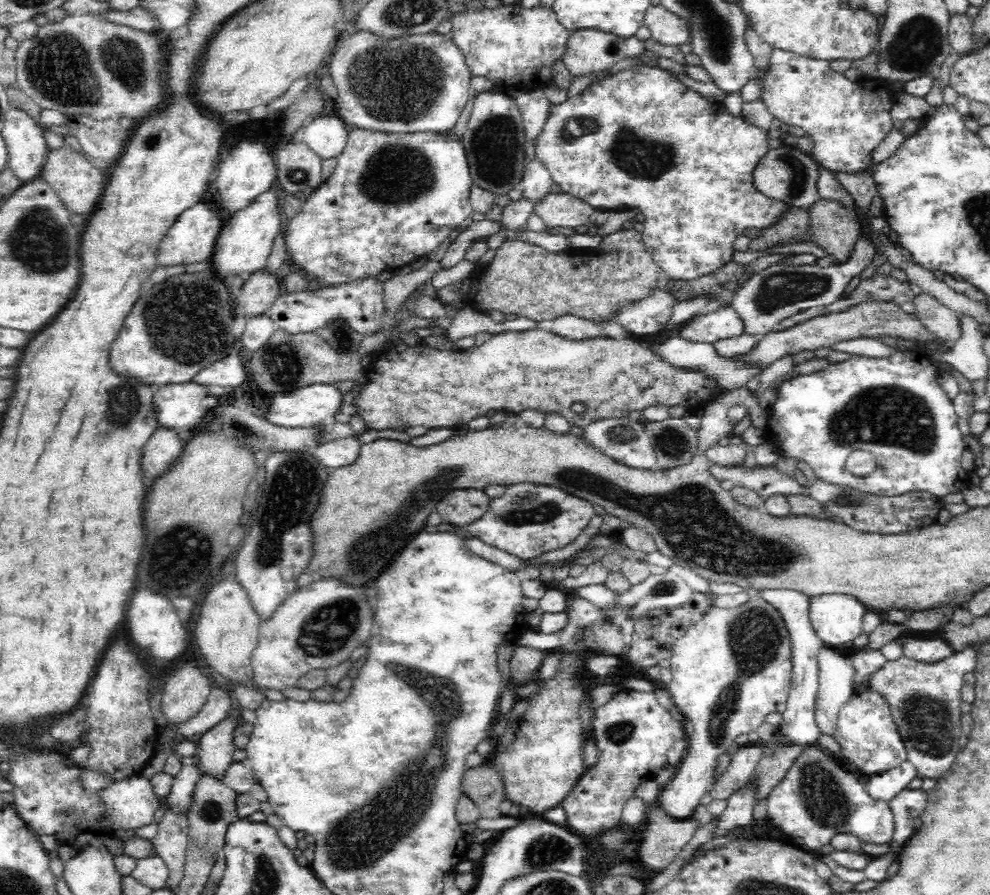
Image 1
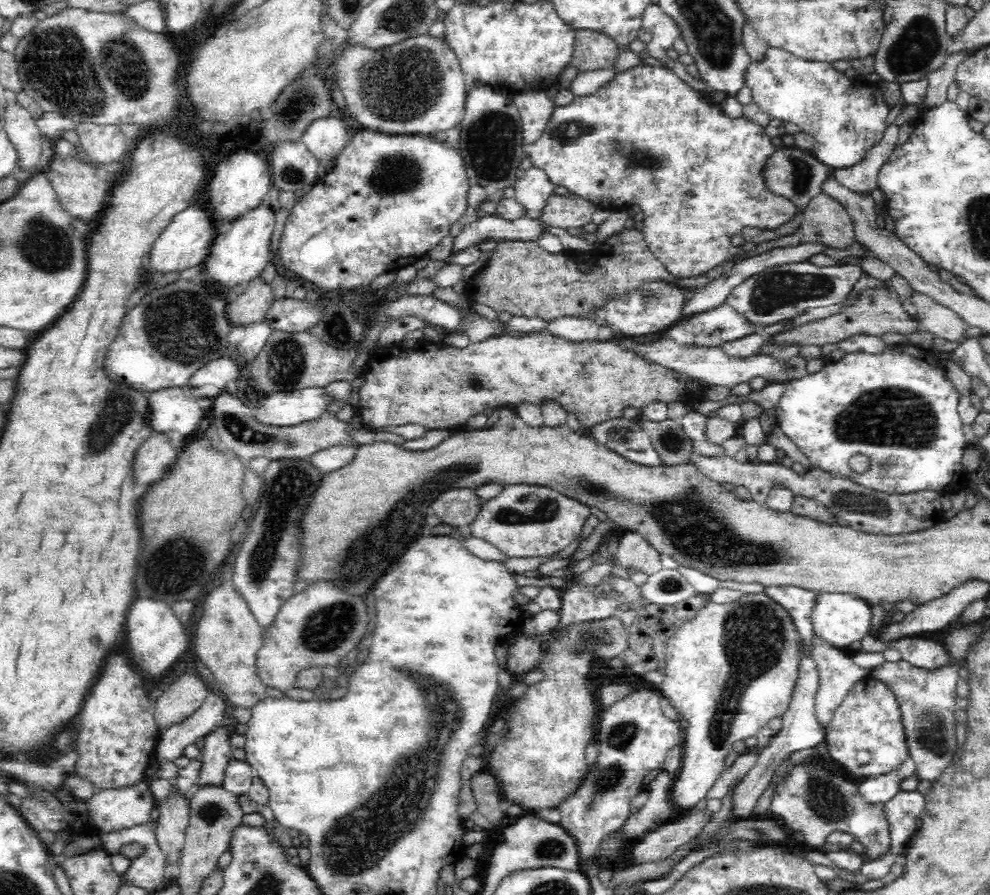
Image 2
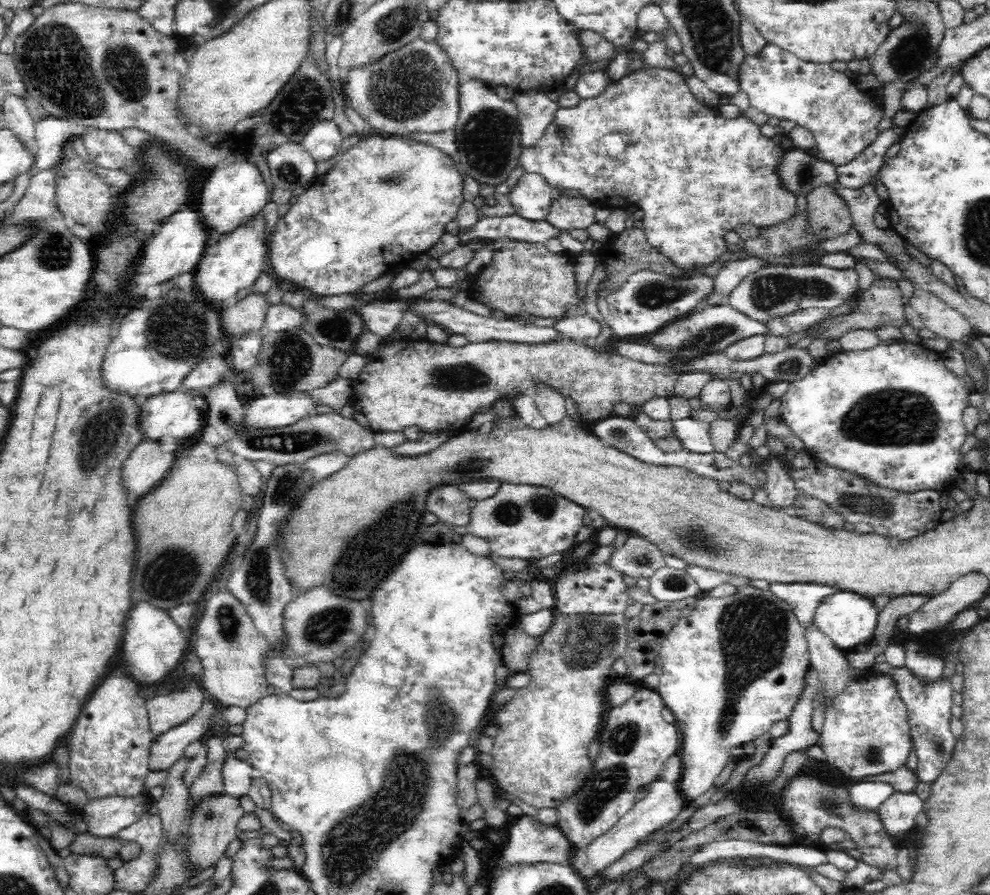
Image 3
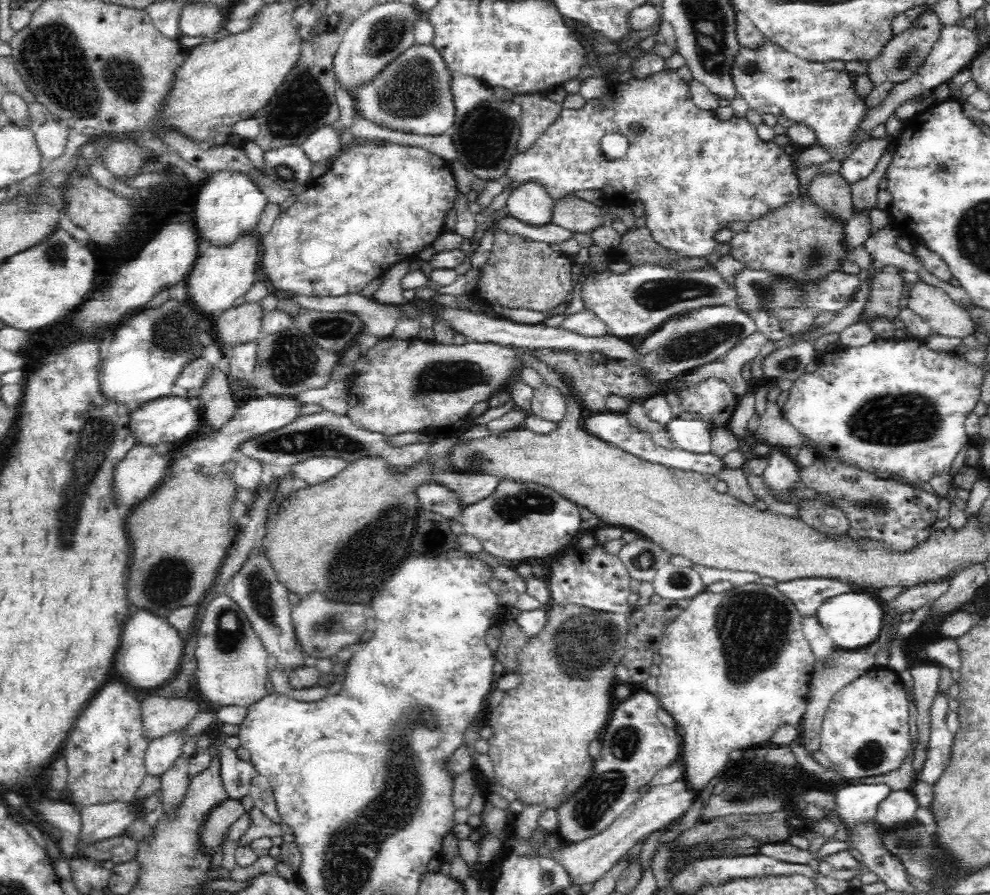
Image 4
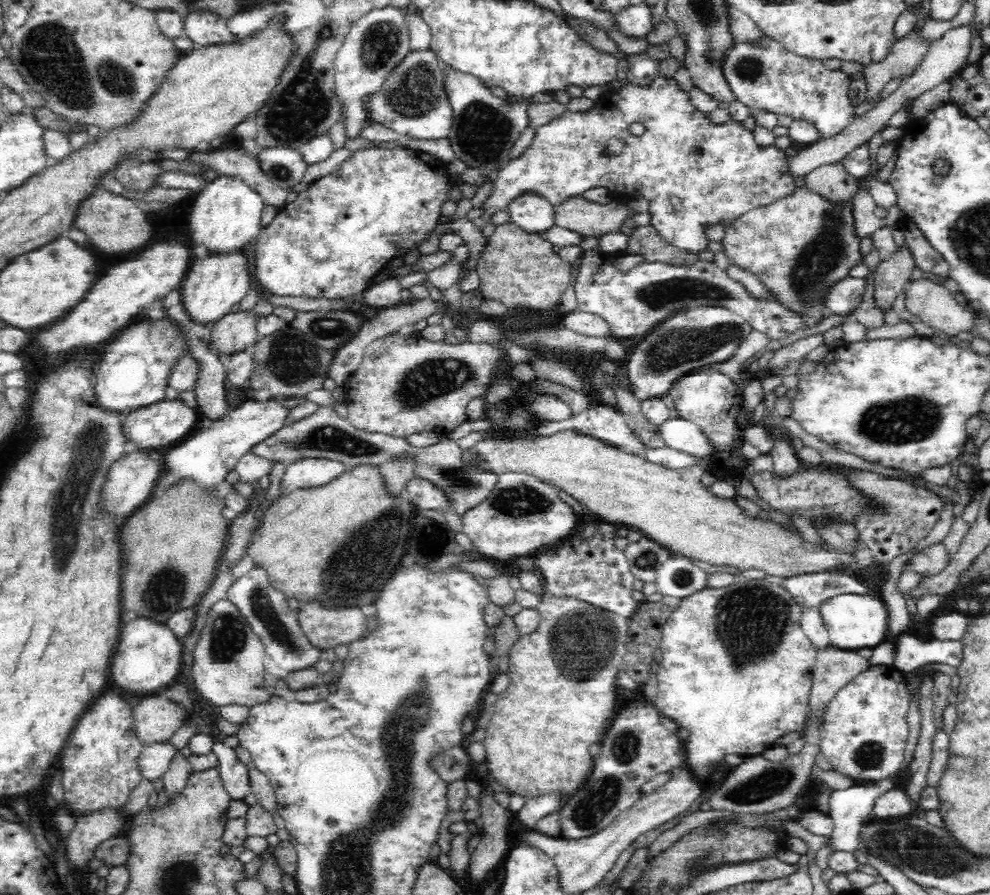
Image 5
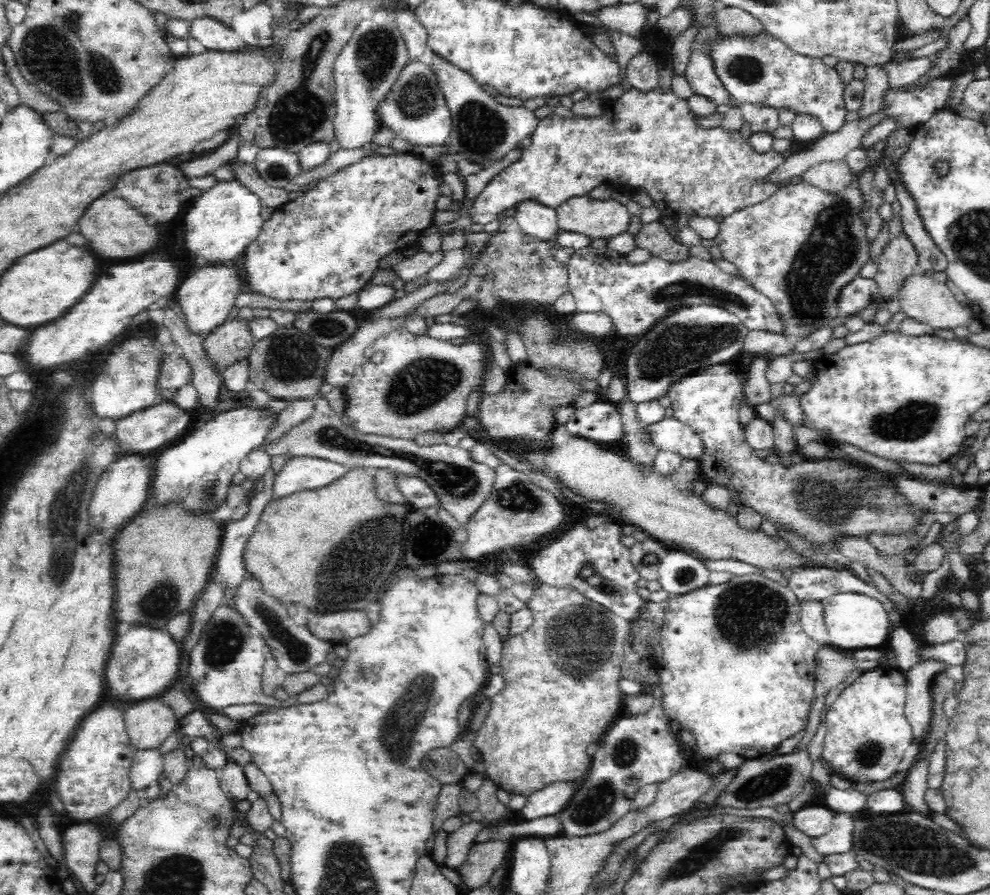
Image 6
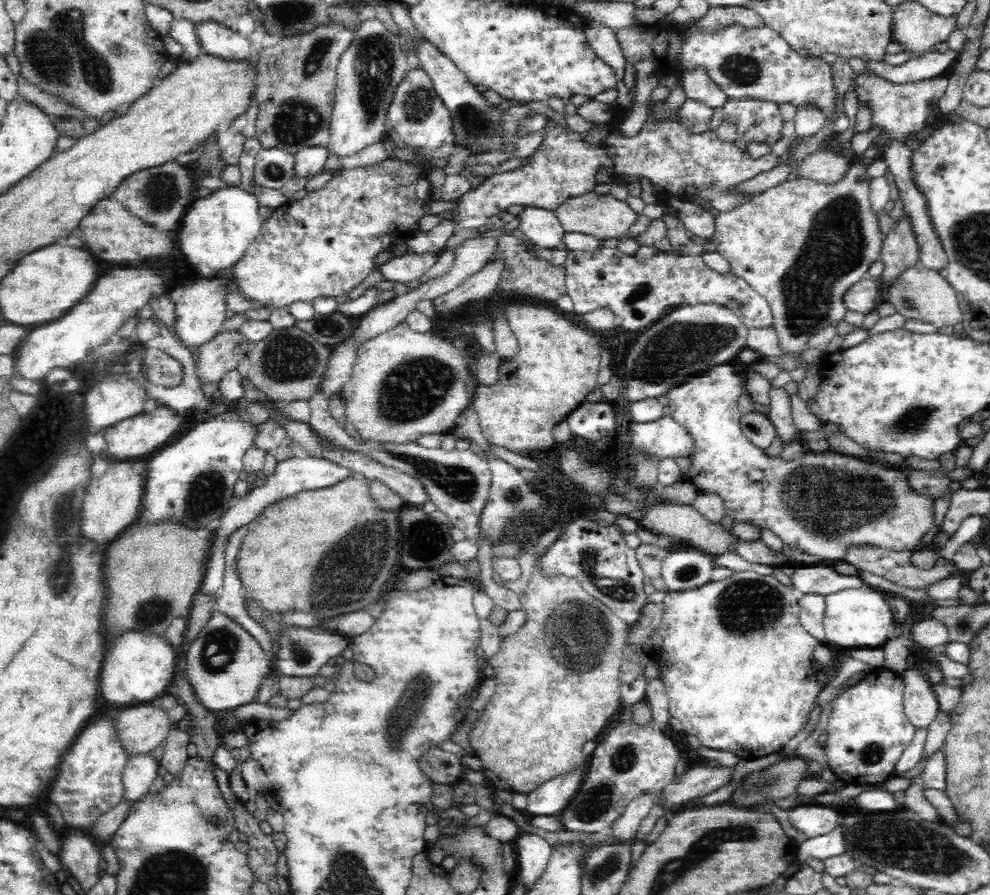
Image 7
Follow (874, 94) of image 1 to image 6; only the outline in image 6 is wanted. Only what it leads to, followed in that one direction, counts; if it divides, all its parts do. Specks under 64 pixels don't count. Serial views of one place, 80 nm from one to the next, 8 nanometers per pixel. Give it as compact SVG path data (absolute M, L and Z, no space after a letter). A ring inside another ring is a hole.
M764 28L753 35L718 35L705 42L705 56L711 60L718 80L724 85L726 93L735 102L770 105L776 109L789 109L796 114L810 114L818 117L823 134L836 132L846 122L848 109L843 99L845 86L841 83L835 68L827 66L821 58L812 58L786 46L786 43L770 34Z

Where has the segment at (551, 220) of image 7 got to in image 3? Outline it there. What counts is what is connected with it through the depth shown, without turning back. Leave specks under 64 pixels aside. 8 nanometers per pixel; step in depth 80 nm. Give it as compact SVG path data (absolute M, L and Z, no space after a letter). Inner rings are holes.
M523 174L508 196L516 215L540 222L546 221L556 192L539 174Z

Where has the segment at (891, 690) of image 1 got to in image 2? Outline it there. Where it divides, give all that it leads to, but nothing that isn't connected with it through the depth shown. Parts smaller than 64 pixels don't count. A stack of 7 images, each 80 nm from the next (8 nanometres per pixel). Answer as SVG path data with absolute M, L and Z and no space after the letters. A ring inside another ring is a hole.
M900 660L900 662L879 664L868 673L869 676L884 681L890 687L902 711L902 725L904 725L909 756L915 764L915 775L907 776L908 778L904 778L898 784L901 792L917 791L920 781L930 783L936 781L954 756L956 744L958 744L954 730L956 722L954 713L957 710L955 700L957 696L968 699L970 694L968 683L957 673L962 666L964 661L958 662L956 666L946 664L936 672L926 672L910 666L905 660Z

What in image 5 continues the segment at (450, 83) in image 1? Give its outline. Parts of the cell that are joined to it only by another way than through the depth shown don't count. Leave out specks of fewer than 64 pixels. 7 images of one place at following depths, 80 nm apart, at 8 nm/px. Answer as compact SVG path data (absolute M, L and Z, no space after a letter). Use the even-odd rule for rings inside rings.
M430 50L410 52L386 78L383 90L369 102L372 122L386 125L400 136L412 140L442 140L448 138L453 125L446 90L443 87L442 63Z

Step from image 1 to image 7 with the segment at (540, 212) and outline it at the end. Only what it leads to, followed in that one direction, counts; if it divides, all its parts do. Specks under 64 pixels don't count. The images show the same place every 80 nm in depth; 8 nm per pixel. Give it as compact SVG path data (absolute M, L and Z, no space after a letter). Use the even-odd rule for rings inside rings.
M594 191L566 199L554 213L566 232L592 235L599 239L618 239L623 235L629 235L628 228L636 224L640 216L630 208L626 199L618 200L611 193L596 194Z

